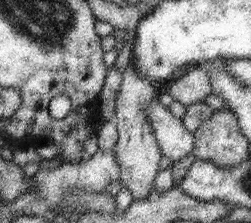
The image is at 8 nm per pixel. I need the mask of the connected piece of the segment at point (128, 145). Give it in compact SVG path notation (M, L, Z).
M132 60L123 75L123 82L117 92L117 101L115 101L118 140L114 147L114 156L120 169L120 183L129 189L132 201L137 201L147 197L154 190L154 179L160 171L159 160L163 157L153 125L150 124L151 101L155 101L159 93L155 84L146 77L142 77L138 69L132 66Z

